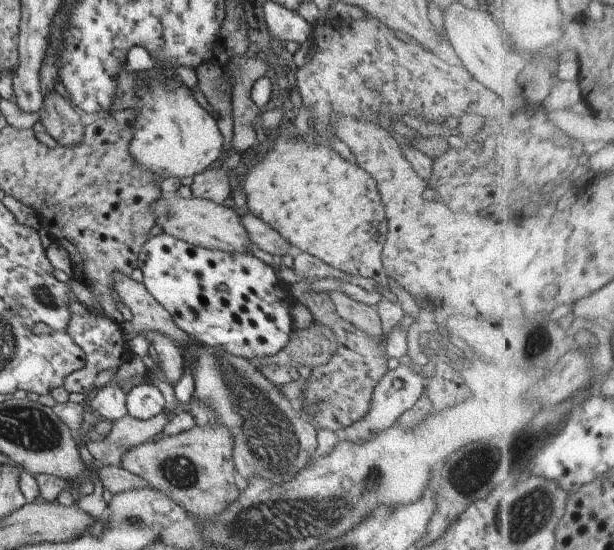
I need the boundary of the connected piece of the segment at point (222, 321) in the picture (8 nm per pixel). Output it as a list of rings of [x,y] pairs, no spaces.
[[[161,232],[143,243],[138,256],[138,268],[143,274],[145,288],[171,314],[173,322],[213,354],[229,352],[233,356],[251,360],[260,356],[274,356],[287,346],[293,330],[289,311],[295,301],[294,296],[287,286],[283,286],[273,269],[252,253],[235,254],[193,246]]]

